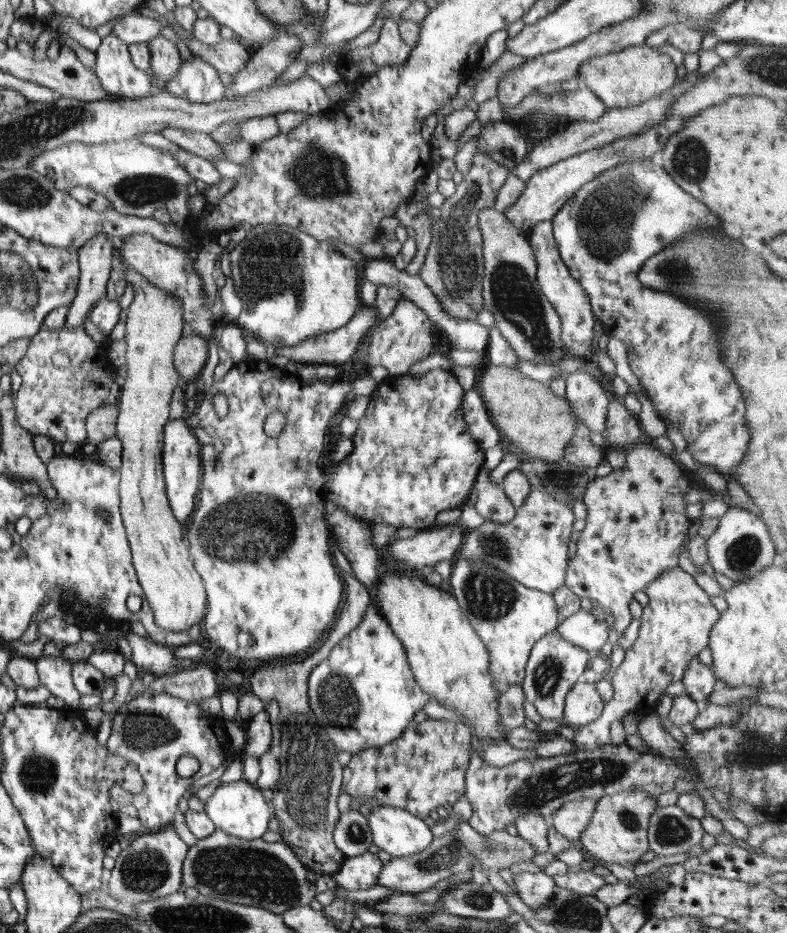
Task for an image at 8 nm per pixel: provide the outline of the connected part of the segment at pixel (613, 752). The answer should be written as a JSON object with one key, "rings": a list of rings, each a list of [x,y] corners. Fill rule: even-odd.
{"rings":[[[625,742],[493,767],[484,763],[476,748],[473,748],[471,764],[465,776],[465,795],[473,804],[469,831],[487,837],[491,832],[505,829],[526,812],[538,812],[544,820],[550,821],[554,812],[571,800],[602,798],[606,794],[613,795],[632,787],[644,789],[656,799],[660,794],[674,790],[678,780],[686,776],[677,763],[680,763],[678,759],[636,751]]]}

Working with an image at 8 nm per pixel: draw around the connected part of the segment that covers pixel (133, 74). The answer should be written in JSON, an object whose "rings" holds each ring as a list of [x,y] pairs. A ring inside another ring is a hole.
{"rings":[[[114,33],[101,38],[96,54],[96,74],[108,96],[116,99],[140,99],[150,96],[153,74],[136,70],[129,57],[128,45]]]}

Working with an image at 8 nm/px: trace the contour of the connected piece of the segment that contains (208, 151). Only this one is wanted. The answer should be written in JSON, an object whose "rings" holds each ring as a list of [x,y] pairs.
{"rings":[[[168,128],[168,130],[162,130],[161,136],[170,142],[174,142],[181,149],[193,152],[210,162],[213,158],[226,158],[222,153],[224,149],[221,149],[218,142],[214,141],[208,133]]]}

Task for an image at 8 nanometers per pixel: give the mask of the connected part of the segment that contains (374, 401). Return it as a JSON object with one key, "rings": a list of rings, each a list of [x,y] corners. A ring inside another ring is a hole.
{"rings":[[[441,368],[419,376],[391,374],[377,383],[368,409],[351,437],[352,452],[323,473],[326,498],[370,526],[388,524],[419,531],[436,526],[436,515],[442,510],[464,507],[485,459],[484,449],[472,438],[463,419],[464,393],[454,373]]]}

